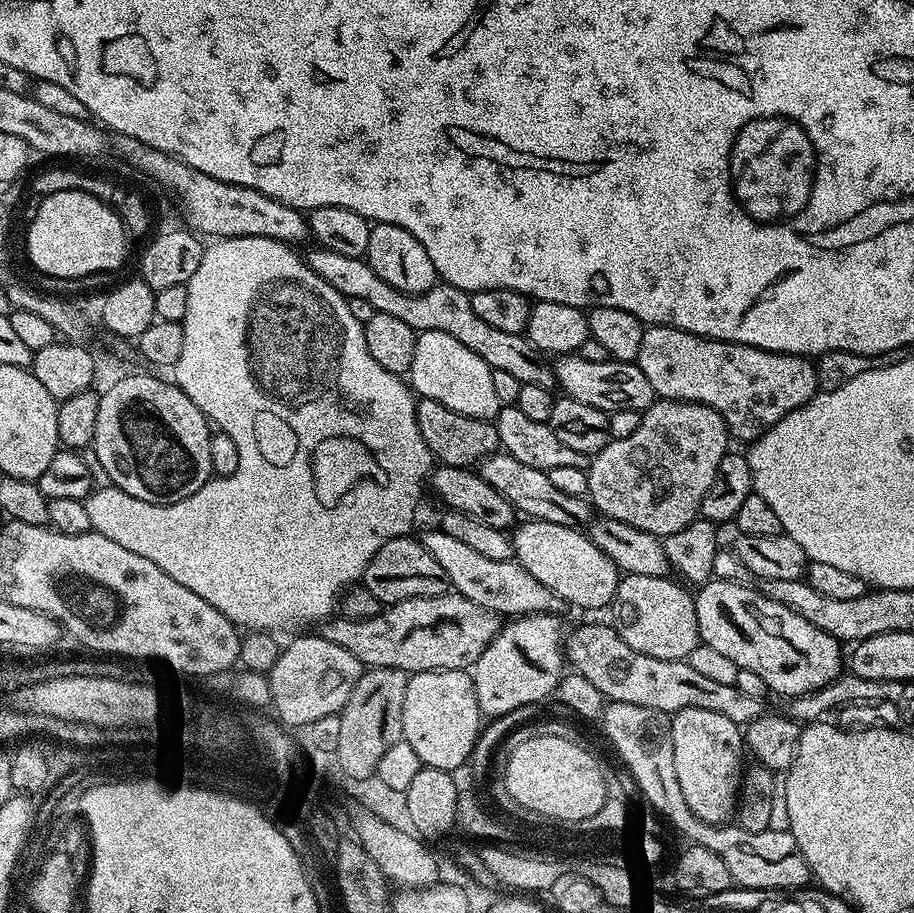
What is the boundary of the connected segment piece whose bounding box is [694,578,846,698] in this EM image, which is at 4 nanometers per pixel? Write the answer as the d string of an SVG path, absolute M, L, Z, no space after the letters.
M708 580L695 593L696 613L698 614L698 630L700 639L713 650L718 650L730 662L734 662L740 668L754 670L762 682L766 682L769 693L791 698L810 694L830 682L834 682L842 675L846 660L840 657L841 641L835 640L826 630L818 630L814 622L806 622L802 614L782 606L782 602L774 602L774 598L767 596L759 587L747 588L749 585L734 580Z

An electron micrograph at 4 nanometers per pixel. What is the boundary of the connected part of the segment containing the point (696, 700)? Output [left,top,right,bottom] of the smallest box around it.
[566,623,765,726]

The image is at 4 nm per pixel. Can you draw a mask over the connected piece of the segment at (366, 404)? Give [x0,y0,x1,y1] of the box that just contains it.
[83,236,434,630]

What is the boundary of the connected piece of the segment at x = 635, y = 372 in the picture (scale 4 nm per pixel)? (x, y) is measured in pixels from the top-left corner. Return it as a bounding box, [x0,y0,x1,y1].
[552,354,658,414]

